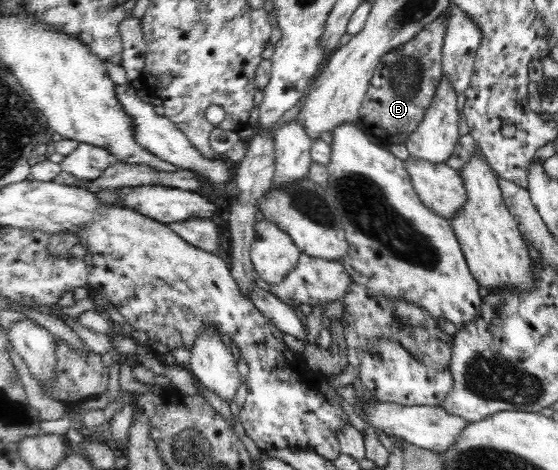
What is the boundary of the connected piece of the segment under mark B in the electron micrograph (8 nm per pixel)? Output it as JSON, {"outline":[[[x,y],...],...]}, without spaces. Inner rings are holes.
{"outline":[[[438,17],[432,24],[405,44],[386,53],[375,72],[359,107],[358,122],[365,133],[381,145],[405,143],[422,121],[424,112],[436,95],[443,74],[442,47],[449,19]]]}

